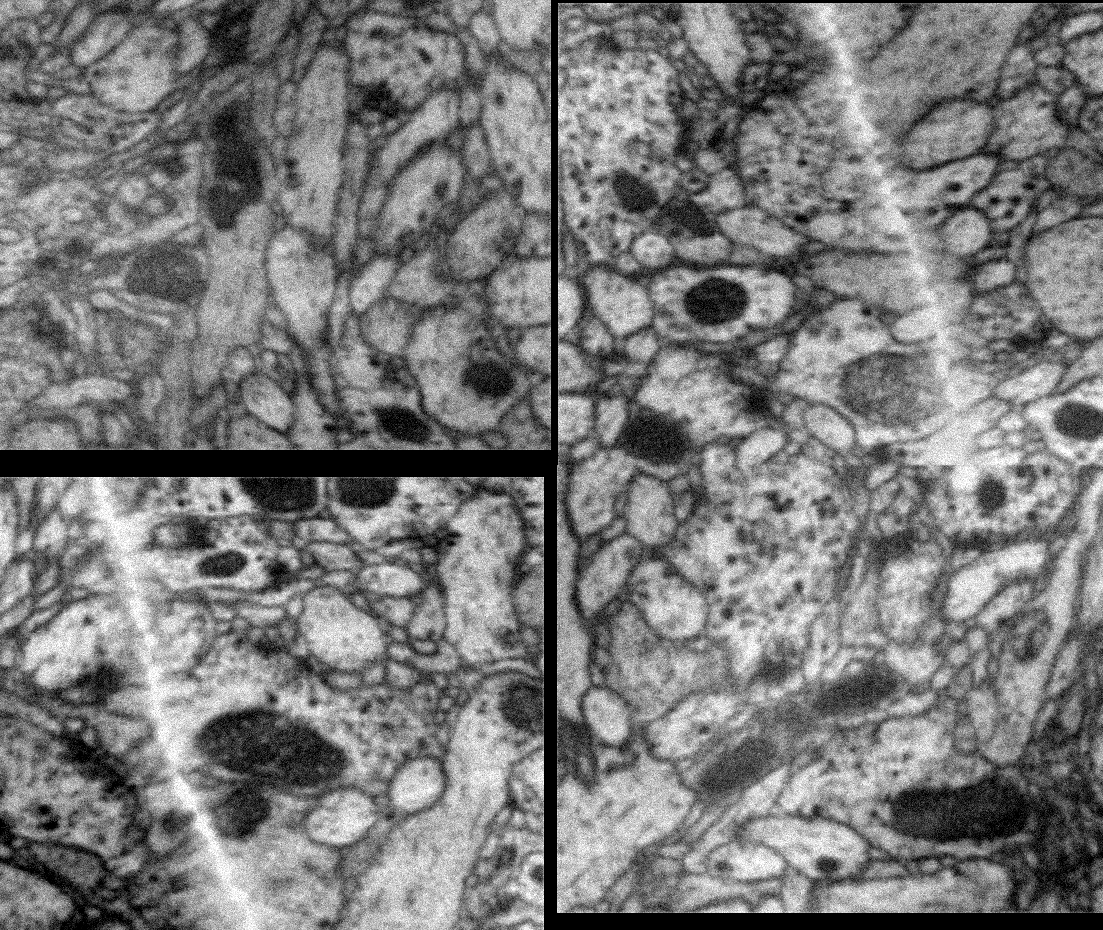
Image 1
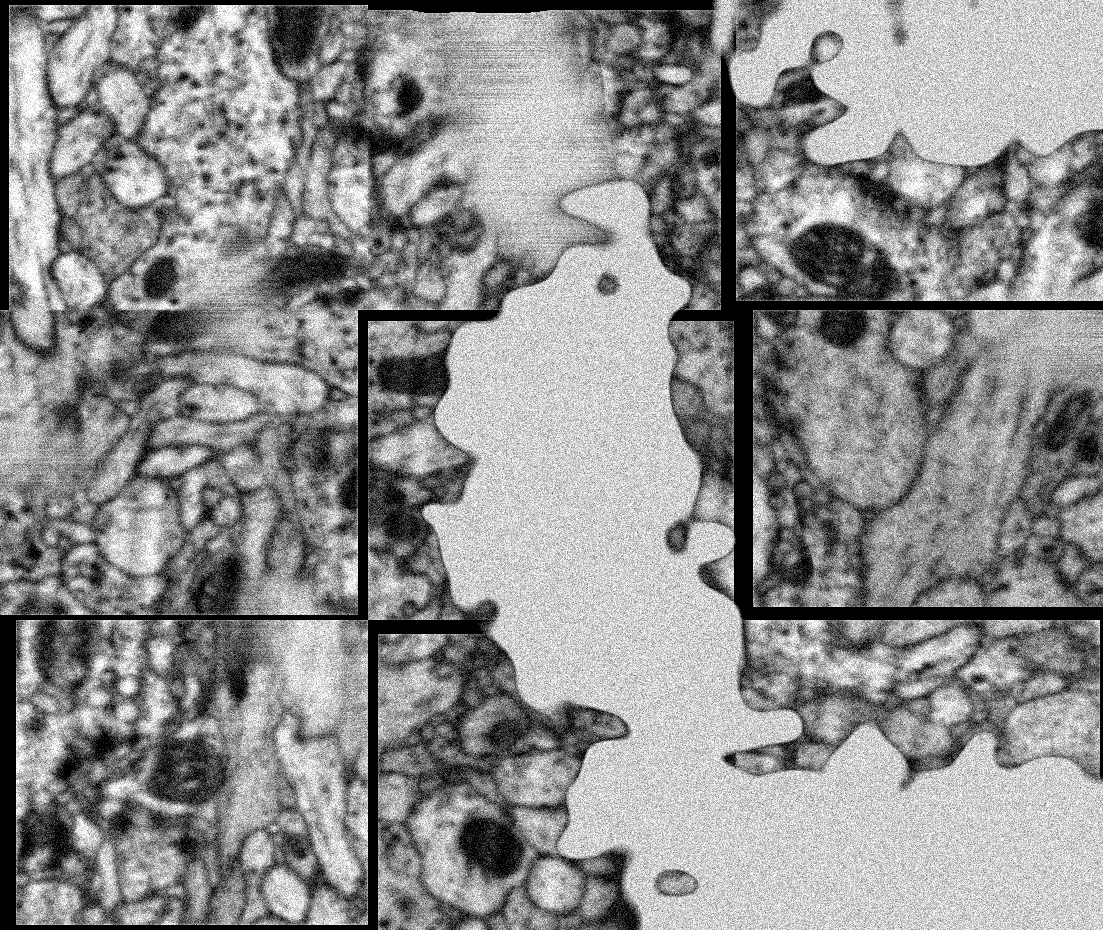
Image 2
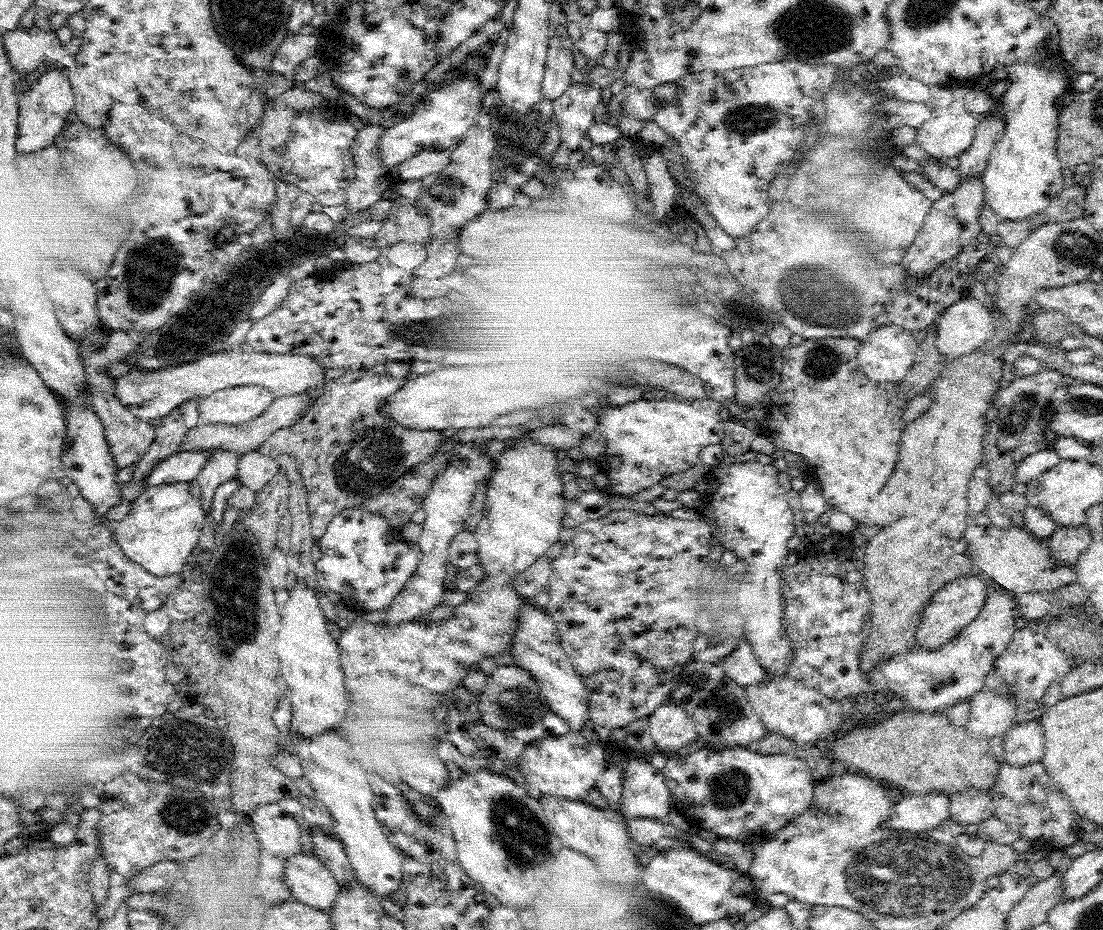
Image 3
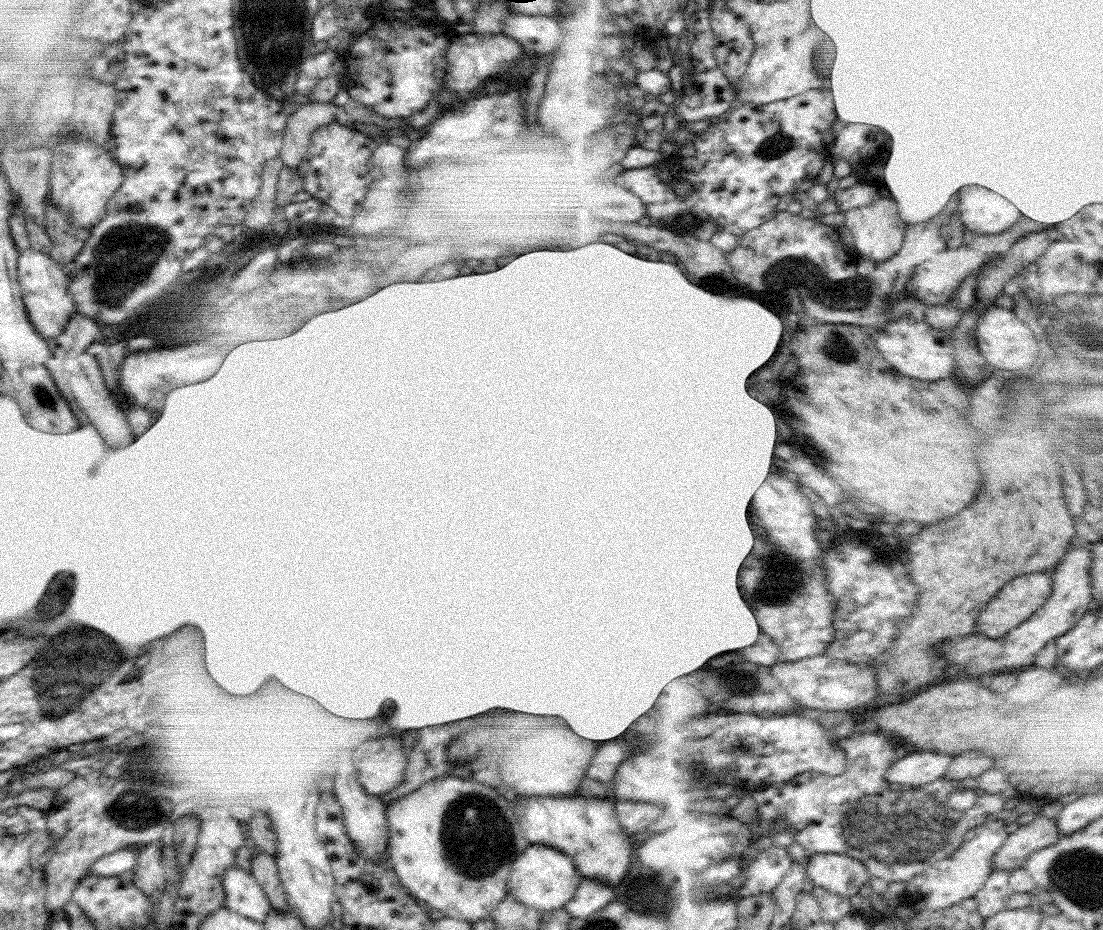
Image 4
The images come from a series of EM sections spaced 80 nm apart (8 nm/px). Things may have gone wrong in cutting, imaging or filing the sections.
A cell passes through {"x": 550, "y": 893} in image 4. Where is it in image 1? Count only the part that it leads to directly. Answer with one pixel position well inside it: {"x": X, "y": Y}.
{"x": 569, "y": 419}

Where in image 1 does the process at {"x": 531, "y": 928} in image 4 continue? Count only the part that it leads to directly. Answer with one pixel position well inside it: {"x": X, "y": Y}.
{"x": 536, "y": 445}

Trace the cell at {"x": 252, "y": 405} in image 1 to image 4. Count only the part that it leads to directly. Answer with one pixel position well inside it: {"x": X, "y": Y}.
{"x": 243, "y": 895}

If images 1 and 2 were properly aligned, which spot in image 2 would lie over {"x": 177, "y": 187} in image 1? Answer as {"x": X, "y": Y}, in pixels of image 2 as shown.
{"x": 199, "y": 666}

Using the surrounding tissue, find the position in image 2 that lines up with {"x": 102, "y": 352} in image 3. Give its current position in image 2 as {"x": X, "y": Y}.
{"x": 86, "y": 330}

